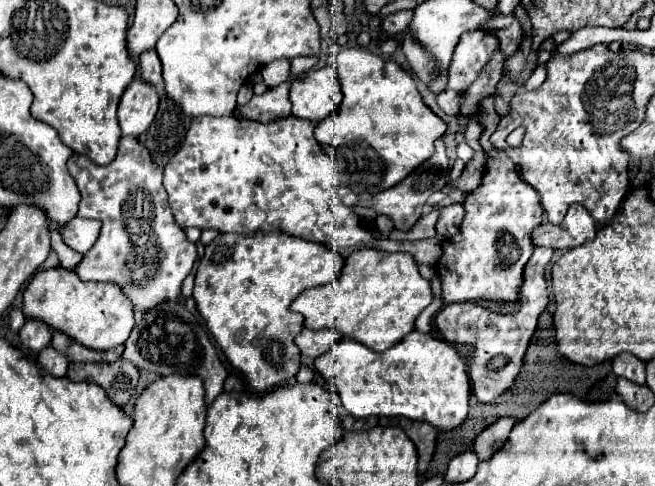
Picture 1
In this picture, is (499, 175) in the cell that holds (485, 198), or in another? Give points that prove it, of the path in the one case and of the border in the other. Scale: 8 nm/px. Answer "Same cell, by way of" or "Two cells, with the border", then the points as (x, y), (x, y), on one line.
Same cell, by way of (497, 190)

